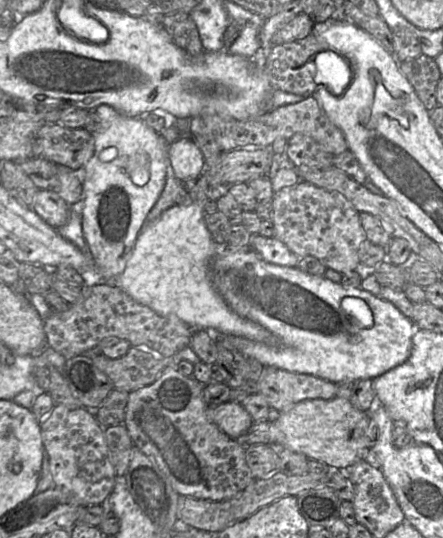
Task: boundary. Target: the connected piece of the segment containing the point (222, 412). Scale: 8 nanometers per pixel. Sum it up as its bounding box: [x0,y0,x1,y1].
[208,401,253,440]

